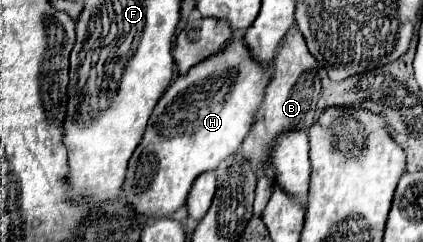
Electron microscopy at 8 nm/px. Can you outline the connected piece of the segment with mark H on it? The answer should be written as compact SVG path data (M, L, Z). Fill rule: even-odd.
M233 36L217 54L195 64L187 74L177 76L157 102L143 140L129 160L125 202L145 216L167 216L181 208L197 176L215 172L223 160L237 154L257 118L273 70L273 60L257 60L243 36Z

